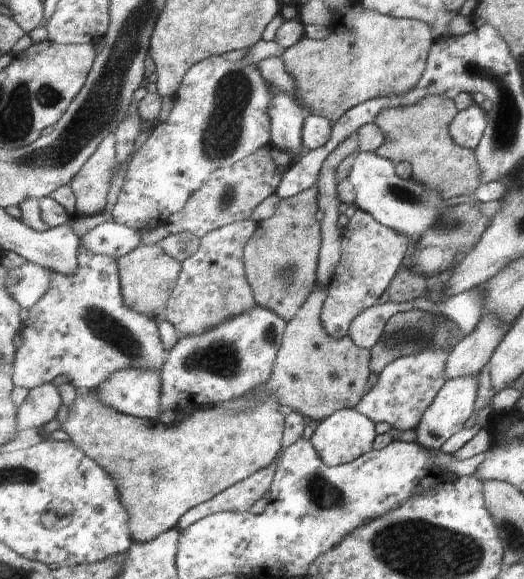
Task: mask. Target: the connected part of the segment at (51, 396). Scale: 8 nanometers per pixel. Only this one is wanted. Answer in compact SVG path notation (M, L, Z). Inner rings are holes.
M46 383L32 389L28 401L19 408L19 428L22 431L28 428L42 429L57 418L63 404L56 384Z

